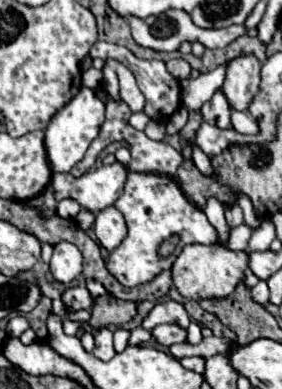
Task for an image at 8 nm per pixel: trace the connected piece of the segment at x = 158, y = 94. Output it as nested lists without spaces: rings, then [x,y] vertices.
[[[96,41],[90,49],[90,57],[92,59],[96,57],[102,57],[102,59],[116,59],[120,61],[122,65],[126,65],[136,81],[138,81],[138,87],[140,91],[146,95],[146,107],[144,107],[144,113],[150,117],[150,119],[160,119],[160,121],[166,121],[170,119],[170,115],[180,107],[180,83],[176,77],[172,77],[166,69],[166,65],[162,61],[146,61],[146,59],[138,59],[130,49],[122,47],[122,45],[114,45],[114,43],[106,43],[106,41]]]

